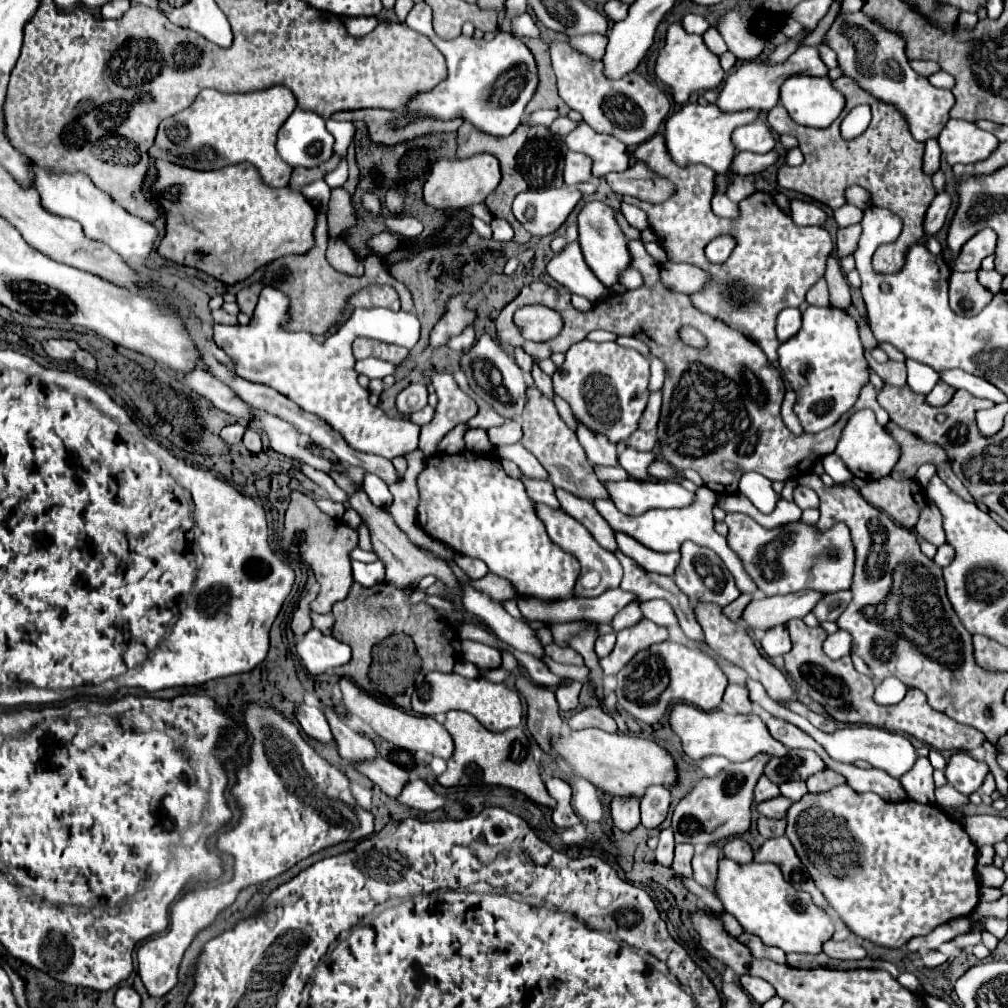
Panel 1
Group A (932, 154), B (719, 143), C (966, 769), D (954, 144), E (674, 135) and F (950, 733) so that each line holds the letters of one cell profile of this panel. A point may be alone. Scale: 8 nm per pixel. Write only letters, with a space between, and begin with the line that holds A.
A
B E
C
D
F

